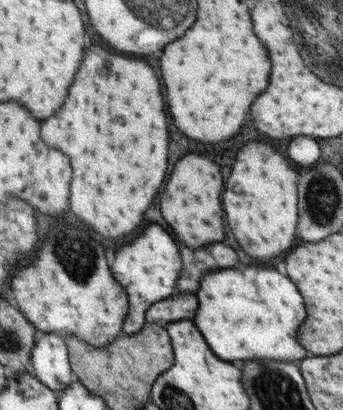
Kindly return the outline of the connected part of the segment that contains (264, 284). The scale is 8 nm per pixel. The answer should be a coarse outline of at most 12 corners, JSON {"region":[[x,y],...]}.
{"region":[[275,267],[217,269],[197,324],[223,361],[310,357],[295,283]]}

